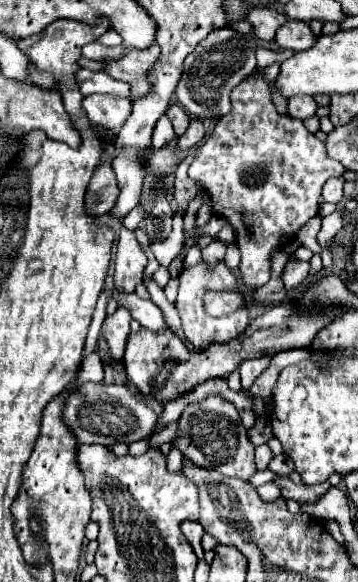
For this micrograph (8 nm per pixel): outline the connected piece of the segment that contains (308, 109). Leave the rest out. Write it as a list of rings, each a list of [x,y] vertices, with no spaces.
[[[291,96],[291,100],[287,100],[287,114],[291,118],[305,120],[313,116],[315,110],[317,110],[317,104],[311,96]]]

